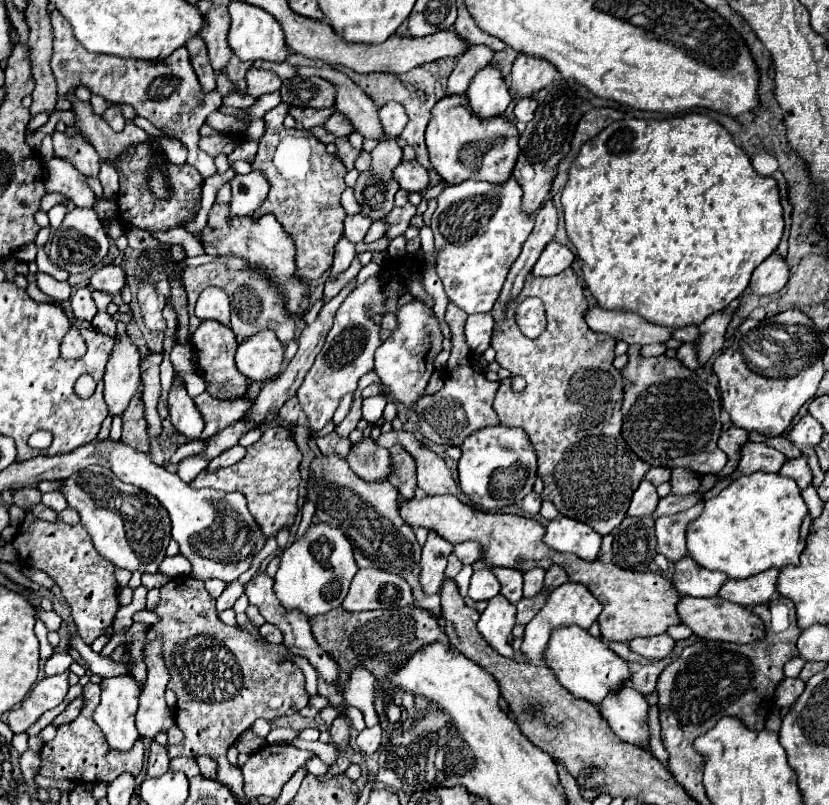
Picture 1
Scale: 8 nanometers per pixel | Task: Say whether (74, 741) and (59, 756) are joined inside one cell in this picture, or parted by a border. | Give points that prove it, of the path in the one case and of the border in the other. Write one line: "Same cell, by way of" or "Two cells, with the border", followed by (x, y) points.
Same cell, by way of (70, 754)

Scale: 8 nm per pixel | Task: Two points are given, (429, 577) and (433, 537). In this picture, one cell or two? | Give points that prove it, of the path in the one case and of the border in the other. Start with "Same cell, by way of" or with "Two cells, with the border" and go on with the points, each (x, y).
Same cell, by way of (427, 557)

